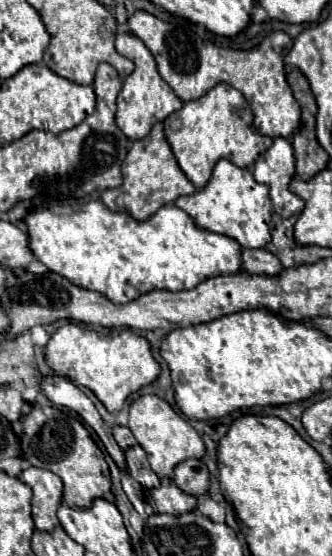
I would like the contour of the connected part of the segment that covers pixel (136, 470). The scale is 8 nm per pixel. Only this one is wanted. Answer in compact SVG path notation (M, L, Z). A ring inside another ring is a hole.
M131 446L131 450L125 450L125 458L127 458L127 466L129 466L129 476L133 480L137 480L143 488L151 490L161 484L159 476L149 468L147 454L141 446Z

